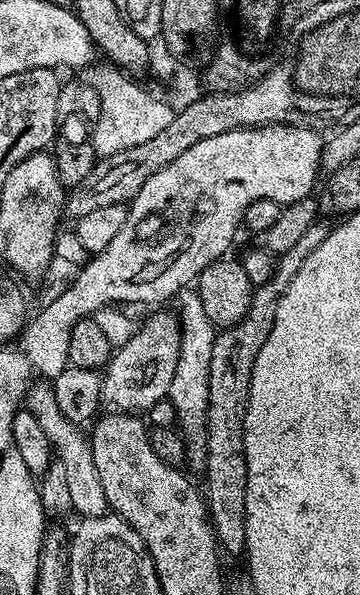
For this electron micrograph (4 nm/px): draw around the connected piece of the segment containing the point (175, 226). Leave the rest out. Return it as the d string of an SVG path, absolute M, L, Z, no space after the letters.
M277 124L275 126L249 126L247 128L241 128L239 130L231 130L230 132L222 132L218 136L206 136L206 140L198 140L198 144L190 144L190 148L186 148L186 152L182 152L182 156L178 156L174 160L170 160L170 164L166 164L166 168L162 168L158 172L154 172L154 176L150 176L150 180L146 180L146 184L142 184L142 188L137 192L137 194L132 197L131 203L128 206L128 215L126 216L126 224L122 224L122 228L115 234L114 240L110 240L110 244L106 244L106 248L102 248L102 252L98 252L97 254L91 255L87 260L83 263L80 275L76 280L74 280L74 284L70 284L70 288L68 291L62 293L62 296L58 297L58 300L54 300L52 304L49 306L43 307L39 311L40 314L40 366L44 370L52 370L51 372L59 372L65 367L69 365L68 360L68 349L70 348L70 336L72 335L72 329L74 328L74 324L78 324L84 318L90 318L95 315L96 311L102 310L108 307L111 307L113 304L120 304L116 302L164 302L167 298L175 299L177 295L181 293L185 288L191 287L193 283L195 283L196 279L199 278L200 273L203 272L204 269L209 266L211 262L216 262L220 258L225 257L229 253L228 250L232 246L232 241L236 238L236 229L239 231L241 229L242 223L244 221L244 213L246 212L246 208L250 208L250 204L254 204L254 200L274 200L275 202L279 202L281 204L287 204L290 202L297 202L298 200L302 200L303 198L309 197L313 193L312 185L316 182L316 173L321 173L322 167L320 165L320 152L322 149L322 138L319 138L318 135L315 134L313 127L308 124Z

